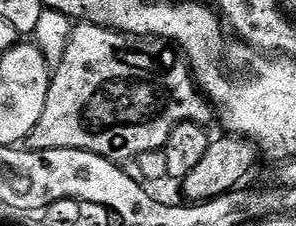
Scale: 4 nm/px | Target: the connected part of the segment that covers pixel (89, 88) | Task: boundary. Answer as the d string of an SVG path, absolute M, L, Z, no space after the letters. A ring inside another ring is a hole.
M80 21L71 31L63 58L54 67L49 84L49 96L45 96L45 112L41 112L41 120L37 120L37 128L33 128L33 132L27 137L26 145L32 150L88 150L97 156L105 156L111 162L127 164L140 158L143 153L162 151L169 140L169 132L173 132L177 124L210 123L211 110L213 111L212 103L201 93L187 59L178 49L172 48L161 38L148 38L141 34L120 34L109 26L98 26L96 22Z

